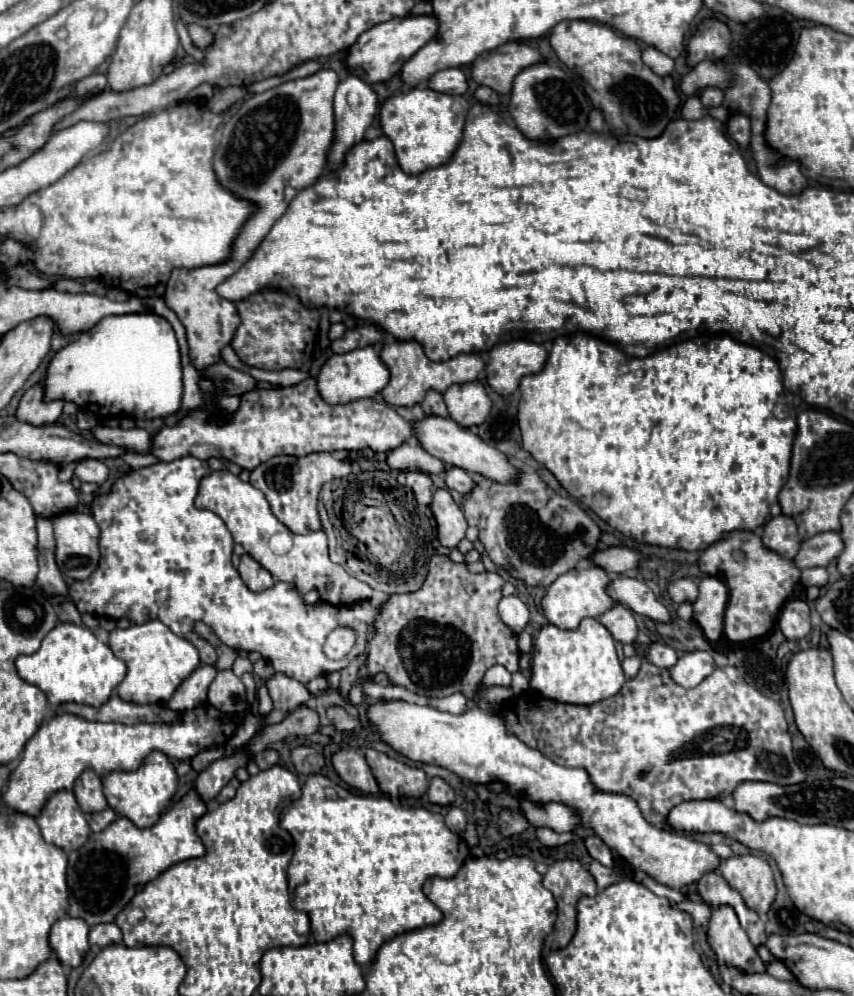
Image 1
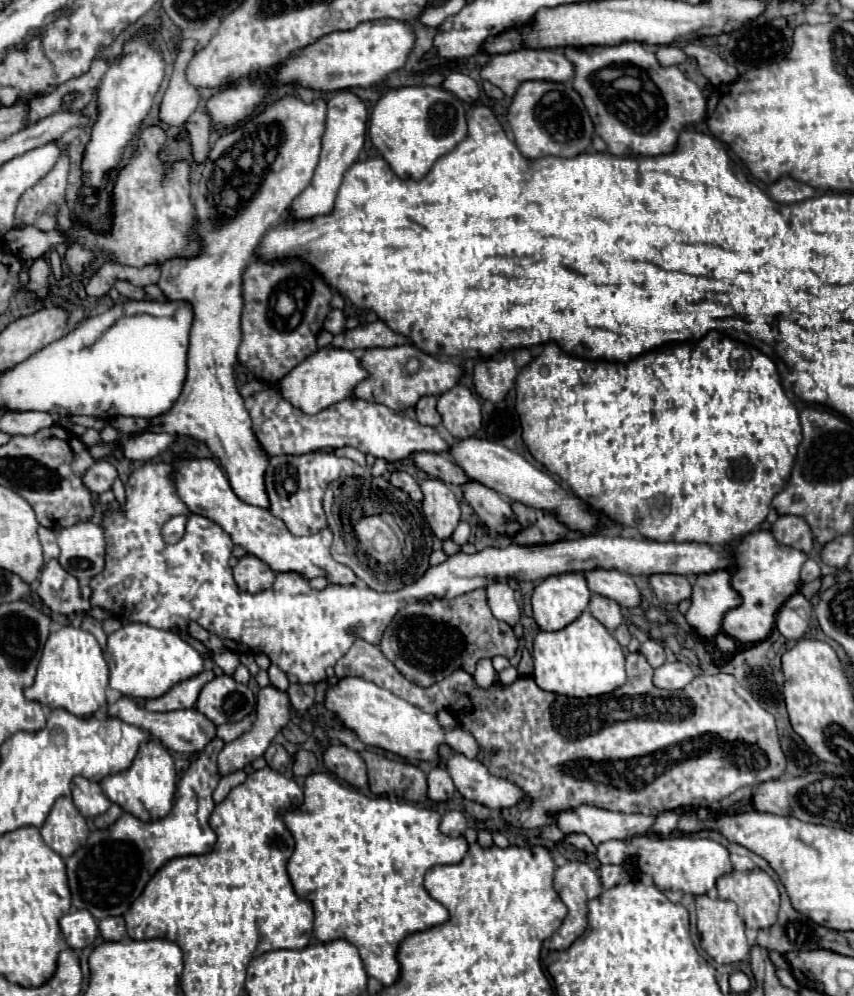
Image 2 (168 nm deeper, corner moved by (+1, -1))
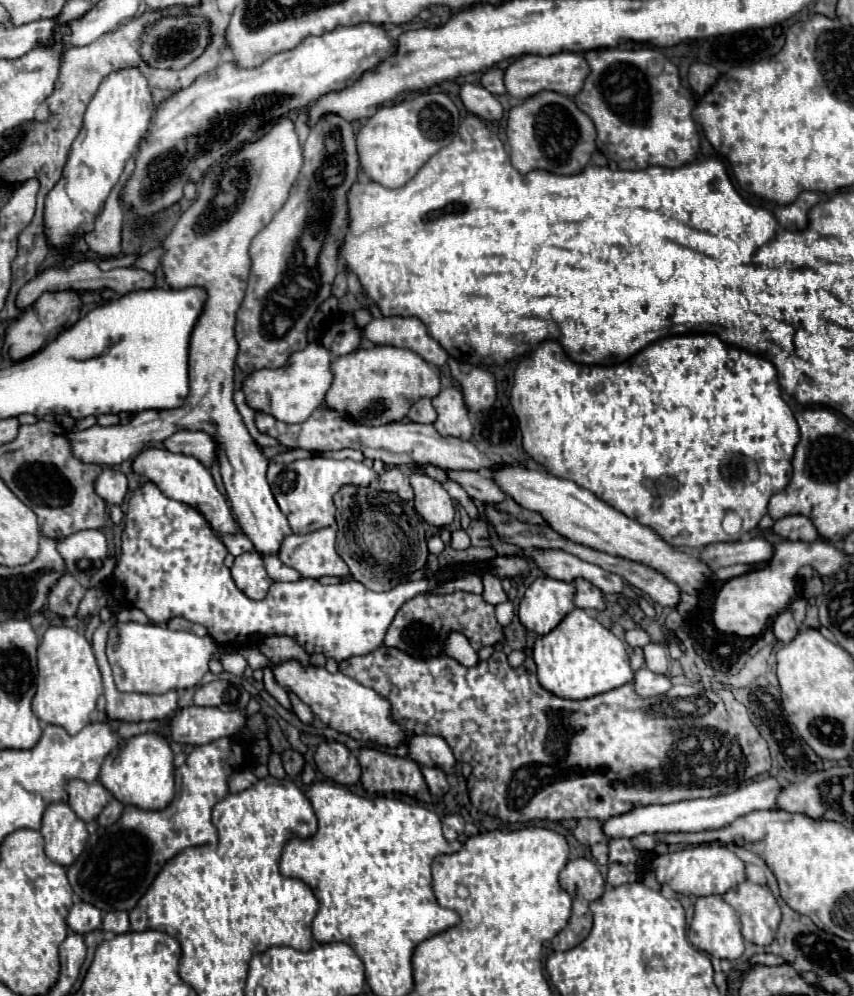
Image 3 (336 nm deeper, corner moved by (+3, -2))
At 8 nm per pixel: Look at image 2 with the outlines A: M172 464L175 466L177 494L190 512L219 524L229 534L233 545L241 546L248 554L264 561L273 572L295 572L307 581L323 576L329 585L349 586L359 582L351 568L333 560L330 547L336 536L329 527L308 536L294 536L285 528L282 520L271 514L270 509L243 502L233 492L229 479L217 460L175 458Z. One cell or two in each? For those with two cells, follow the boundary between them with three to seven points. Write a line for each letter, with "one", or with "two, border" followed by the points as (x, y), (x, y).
A: one

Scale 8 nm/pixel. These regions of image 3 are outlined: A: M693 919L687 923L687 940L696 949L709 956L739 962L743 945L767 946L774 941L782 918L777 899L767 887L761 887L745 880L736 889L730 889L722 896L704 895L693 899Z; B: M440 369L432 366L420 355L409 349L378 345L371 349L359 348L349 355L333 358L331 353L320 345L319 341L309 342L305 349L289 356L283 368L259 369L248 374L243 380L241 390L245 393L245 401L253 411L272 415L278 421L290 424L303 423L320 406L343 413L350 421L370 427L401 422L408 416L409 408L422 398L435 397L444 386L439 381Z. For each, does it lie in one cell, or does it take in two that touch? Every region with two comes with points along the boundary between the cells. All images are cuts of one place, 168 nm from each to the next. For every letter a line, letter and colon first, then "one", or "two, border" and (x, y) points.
A: two, border (722, 895), (722, 898), (738, 917), (740, 933), (745, 943)
B: two, border (334, 358), (329, 365), (332, 380), (322, 399), (322, 405)

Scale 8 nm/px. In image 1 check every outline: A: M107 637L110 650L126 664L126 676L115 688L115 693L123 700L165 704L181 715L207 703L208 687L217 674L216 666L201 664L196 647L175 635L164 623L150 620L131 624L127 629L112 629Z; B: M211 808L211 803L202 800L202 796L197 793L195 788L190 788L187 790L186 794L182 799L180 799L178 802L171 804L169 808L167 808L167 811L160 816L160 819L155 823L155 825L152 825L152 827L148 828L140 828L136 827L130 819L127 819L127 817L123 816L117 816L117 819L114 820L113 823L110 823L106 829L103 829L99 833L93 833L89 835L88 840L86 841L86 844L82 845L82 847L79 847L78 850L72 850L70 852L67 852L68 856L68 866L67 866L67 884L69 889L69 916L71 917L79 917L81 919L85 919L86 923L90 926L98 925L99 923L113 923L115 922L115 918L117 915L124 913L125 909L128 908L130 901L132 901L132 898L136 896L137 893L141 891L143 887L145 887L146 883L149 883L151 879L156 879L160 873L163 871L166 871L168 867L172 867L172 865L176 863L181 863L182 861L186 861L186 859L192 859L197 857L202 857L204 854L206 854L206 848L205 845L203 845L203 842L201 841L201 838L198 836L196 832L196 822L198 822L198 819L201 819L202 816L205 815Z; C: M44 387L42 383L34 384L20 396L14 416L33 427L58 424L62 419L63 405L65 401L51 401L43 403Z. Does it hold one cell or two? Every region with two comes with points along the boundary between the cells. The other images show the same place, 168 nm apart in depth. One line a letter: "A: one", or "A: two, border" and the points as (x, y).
A: two, border (201, 664), (173, 691), (165, 704)
B: one
C: one

